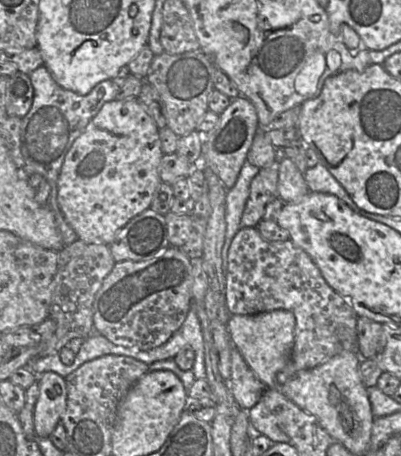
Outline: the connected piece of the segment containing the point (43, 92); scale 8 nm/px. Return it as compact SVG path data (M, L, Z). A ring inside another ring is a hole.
M44 65L30 73L29 77L34 96L29 112L22 118L20 149L25 166L19 170L25 177L30 173L42 175L50 187L56 189L58 196L58 178L66 154L103 104L116 99L120 87L108 79L94 86L88 94L79 95L59 86Z

